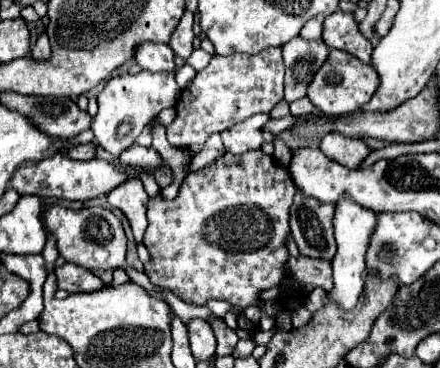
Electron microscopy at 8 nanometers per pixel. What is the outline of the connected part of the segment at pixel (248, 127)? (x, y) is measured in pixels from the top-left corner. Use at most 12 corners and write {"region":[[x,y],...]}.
{"region":[[253,116],[220,135],[225,152],[243,154],[263,142],[269,116]]}

